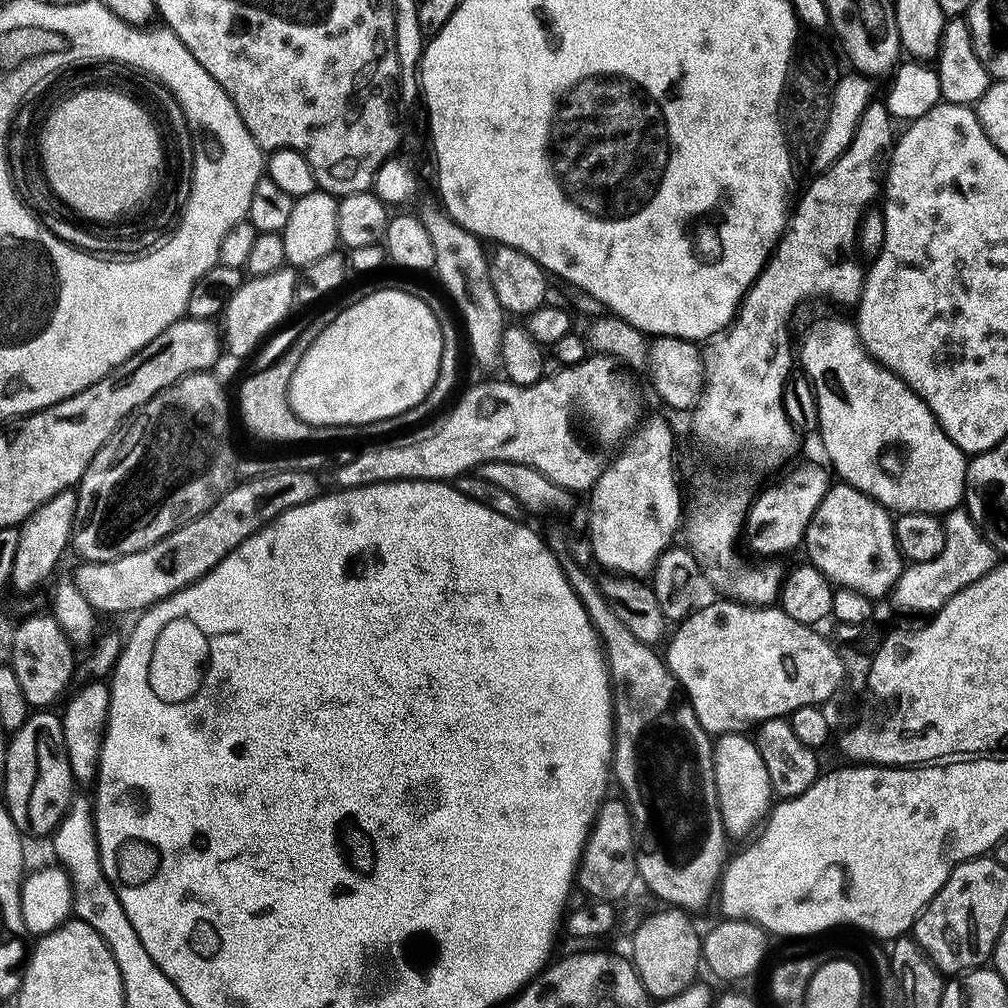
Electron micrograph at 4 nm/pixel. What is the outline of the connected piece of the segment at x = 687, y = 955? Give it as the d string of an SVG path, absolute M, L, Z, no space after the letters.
M664 910L657 916L652 916L636 932L632 940L631 963L634 965L640 980L644 983L644 989L653 1001L661 1002L678 997L686 989L697 983L700 970L702 972L702 936L696 933L692 925L693 917L683 910Z

